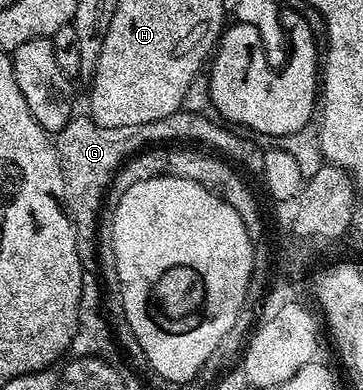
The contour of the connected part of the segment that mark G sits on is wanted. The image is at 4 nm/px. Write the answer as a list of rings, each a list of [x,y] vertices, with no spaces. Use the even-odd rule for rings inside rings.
[[[187,112],[165,115],[165,119],[153,119],[153,123],[141,123],[137,127],[116,129],[101,127],[92,121],[90,116],[75,115],[62,130],[54,134],[55,150],[67,178],[67,199],[71,201],[71,213],[75,213],[75,224],[78,226],[78,251],[84,271],[94,270],[97,265],[97,226],[101,221],[99,208],[104,208],[107,190],[111,187],[111,178],[118,173],[119,166],[136,153],[152,147],[163,147],[168,143],[194,143],[204,150],[214,151],[230,159],[236,166],[244,165],[255,175],[262,174],[262,148],[258,149],[253,142],[238,137],[234,128],[220,123],[214,116],[211,118],[203,113]]]

